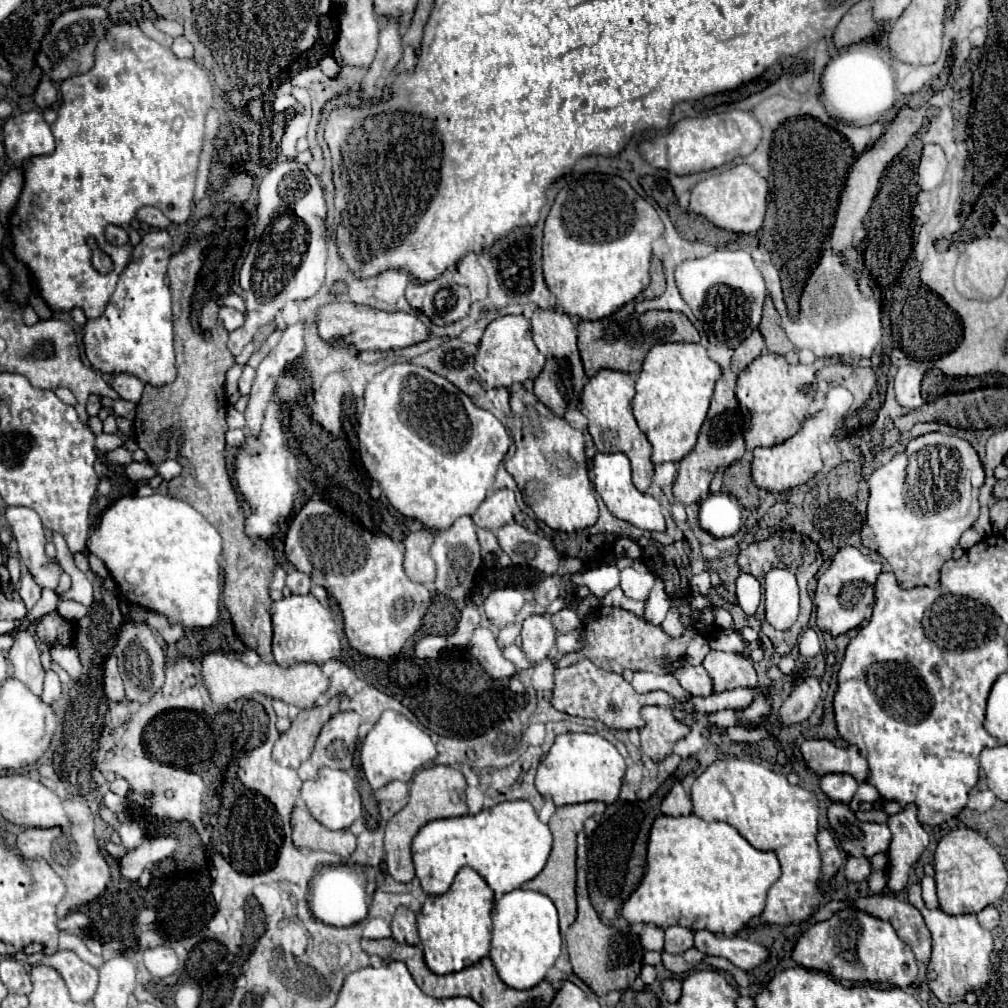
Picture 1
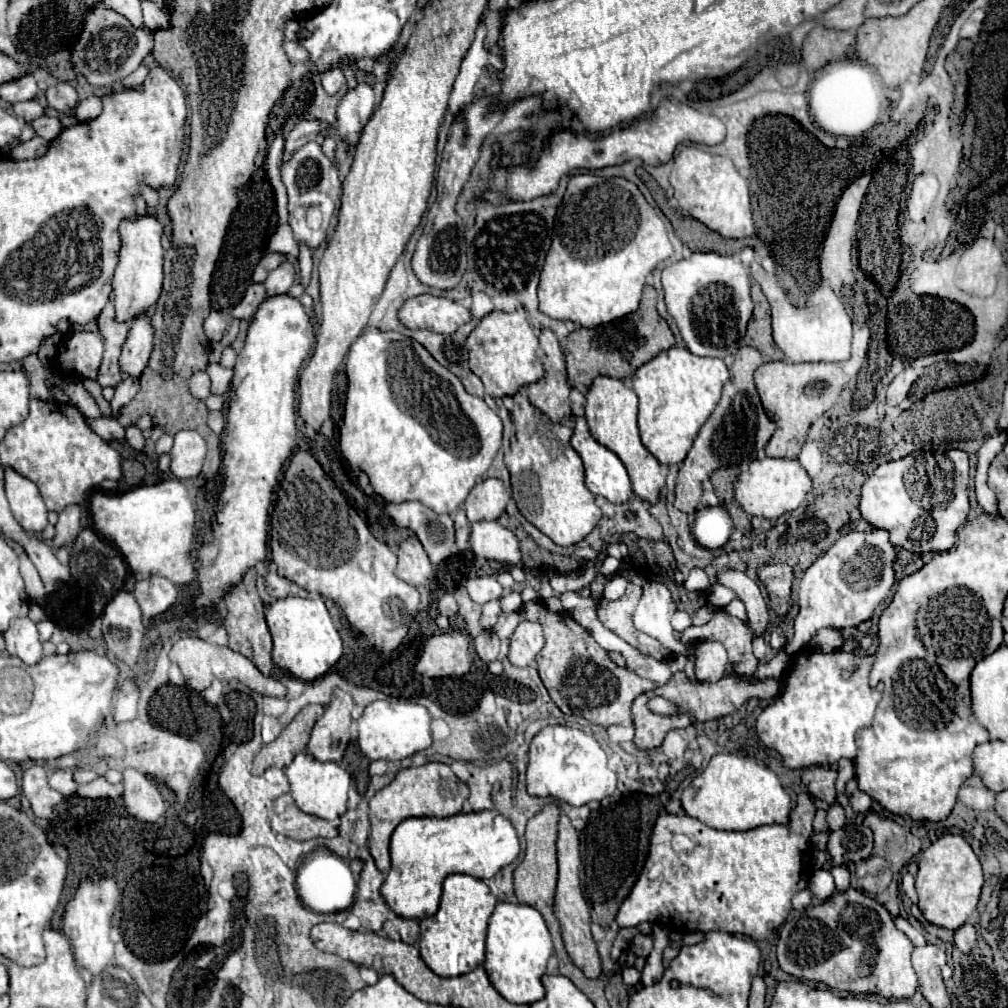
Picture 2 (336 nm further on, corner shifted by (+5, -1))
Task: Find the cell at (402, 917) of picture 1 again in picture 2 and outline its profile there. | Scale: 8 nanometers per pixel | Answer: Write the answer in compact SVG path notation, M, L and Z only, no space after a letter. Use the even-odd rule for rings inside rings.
M394 917L392 921L386 921L383 925L389 938L393 940L402 940L404 943L416 945L420 937L420 927L416 919L402 919Z

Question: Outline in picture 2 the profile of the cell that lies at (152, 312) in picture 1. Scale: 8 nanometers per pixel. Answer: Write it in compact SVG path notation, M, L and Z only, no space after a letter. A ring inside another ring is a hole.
M150 213L136 215L134 219L122 219L120 223L120 237L122 237L120 263L112 279L112 289L114 289L112 293L114 293L118 321L126 321L126 317L130 319L138 317L142 309L146 309L148 313L148 309L158 301L164 278L164 249L160 243L162 235L164 235L164 225Z

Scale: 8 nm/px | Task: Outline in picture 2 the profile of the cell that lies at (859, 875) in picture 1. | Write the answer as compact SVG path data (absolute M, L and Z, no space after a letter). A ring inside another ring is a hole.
M844 865L834 867L830 873L834 877L834 885L836 885L838 891L846 891L850 887L850 873L848 873L848 869Z

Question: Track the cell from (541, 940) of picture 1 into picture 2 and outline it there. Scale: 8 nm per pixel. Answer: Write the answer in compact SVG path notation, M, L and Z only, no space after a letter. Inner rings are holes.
M498 903L490 921L486 936L486 961L484 969L488 973L494 989L510 1003L532 1005L544 997L544 987L540 977L546 971L546 963L552 955L552 939L544 917L530 905L520 903Z

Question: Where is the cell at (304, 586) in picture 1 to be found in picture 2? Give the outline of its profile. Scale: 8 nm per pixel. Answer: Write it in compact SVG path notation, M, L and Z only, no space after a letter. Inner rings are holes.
M268 571L264 575L264 585L266 585L266 591L270 597L274 599L282 599L282 597L288 597L290 595L290 581L286 577L280 577L278 573L272 573Z

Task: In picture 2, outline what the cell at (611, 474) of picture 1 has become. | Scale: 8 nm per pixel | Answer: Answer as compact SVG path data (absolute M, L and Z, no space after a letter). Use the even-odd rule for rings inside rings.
M576 417L576 425L574 425L574 435L570 439L570 445L574 447L574 451L582 457L584 461L584 469L586 469L586 487L594 493L594 495L602 495L612 503L624 503L630 499L632 495L632 485L626 473L624 463L618 459L616 453L612 453L610 449L606 449L604 445L600 445L590 433L588 433L588 425L584 417Z

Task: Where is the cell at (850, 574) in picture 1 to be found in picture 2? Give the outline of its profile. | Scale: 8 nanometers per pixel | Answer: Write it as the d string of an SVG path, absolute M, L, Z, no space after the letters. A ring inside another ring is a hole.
M884 529L850 531L842 535L822 557L818 557L800 581L798 615L794 619L794 637L784 653L794 655L824 627L858 627L868 621L874 609L888 597L894 585L896 549Z

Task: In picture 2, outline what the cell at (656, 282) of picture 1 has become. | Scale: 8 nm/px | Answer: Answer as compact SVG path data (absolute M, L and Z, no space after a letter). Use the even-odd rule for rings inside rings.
M644 287L644 297L640 301L640 309L624 319L618 319L608 325L600 325L594 329L576 329L568 337L566 345L566 369L568 381L574 389L586 393L592 381L598 375L626 379L636 373L640 365L656 357L660 351L674 347L676 339L668 327L668 323L656 311L656 291L652 287ZM646 325L646 329L644 329ZM646 331L646 333L644 333Z

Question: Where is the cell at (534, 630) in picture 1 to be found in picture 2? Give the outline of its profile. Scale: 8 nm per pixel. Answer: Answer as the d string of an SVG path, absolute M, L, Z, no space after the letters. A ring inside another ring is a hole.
M520 621L510 639L508 659L514 667L528 667L542 651L542 647L544 647L542 625L534 621Z

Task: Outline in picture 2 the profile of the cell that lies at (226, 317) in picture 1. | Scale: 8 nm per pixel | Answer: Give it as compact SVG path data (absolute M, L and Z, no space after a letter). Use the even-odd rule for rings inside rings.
M210 311L210 315L204 321L204 333L210 341L220 341L226 331L226 315L222 311Z

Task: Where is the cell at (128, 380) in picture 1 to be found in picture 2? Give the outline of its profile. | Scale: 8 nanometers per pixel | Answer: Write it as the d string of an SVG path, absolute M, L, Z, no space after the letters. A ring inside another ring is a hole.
M138 315L132 321L126 345L122 349L122 357L120 357L122 371L126 371L132 377L140 377L140 373L148 365L152 347L154 347L154 327L150 323L150 317Z

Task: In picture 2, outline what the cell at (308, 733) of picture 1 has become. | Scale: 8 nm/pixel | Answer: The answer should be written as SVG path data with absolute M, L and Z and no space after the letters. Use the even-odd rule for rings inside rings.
M306 705L294 717L294 721L272 743L268 743L268 745L264 745L260 749L260 753L254 759L254 767L252 767L254 775L264 773L272 765L284 769L284 767L288 767L292 763L292 759L298 753L306 751L312 727L314 727L314 723L318 719L316 709L318 709L316 705Z

